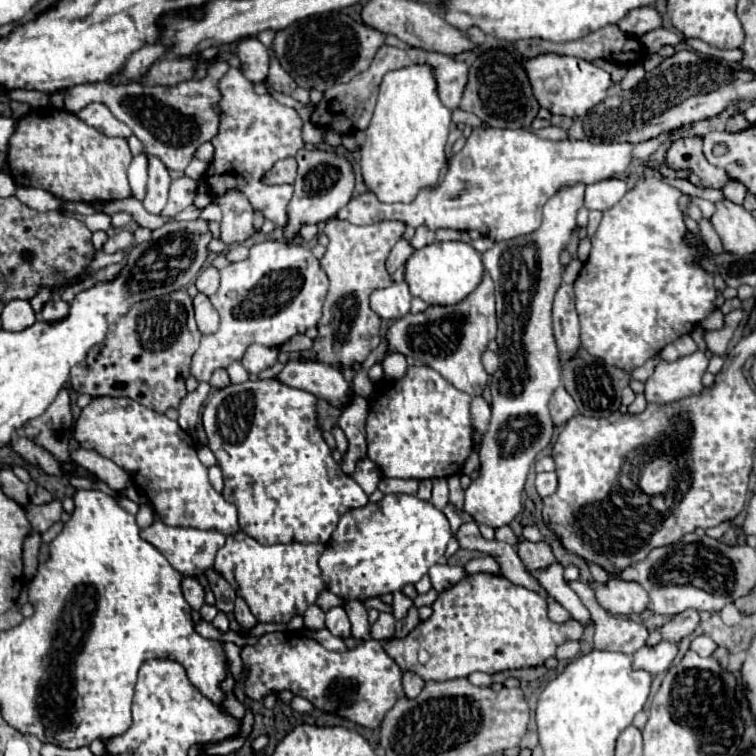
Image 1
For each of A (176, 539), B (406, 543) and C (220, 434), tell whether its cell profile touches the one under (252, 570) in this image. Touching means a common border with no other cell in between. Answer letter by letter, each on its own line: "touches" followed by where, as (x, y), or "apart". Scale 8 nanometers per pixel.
A: touches (217, 550)
B: touches (320, 567)
C: touches (277, 543)

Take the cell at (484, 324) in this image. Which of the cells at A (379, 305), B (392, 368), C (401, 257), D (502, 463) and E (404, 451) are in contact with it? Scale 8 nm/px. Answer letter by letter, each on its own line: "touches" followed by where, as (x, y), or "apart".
A: touches (399, 318)
B: touches (400, 354)
C: apart
D: touches (495, 302)
E: touches (443, 377)

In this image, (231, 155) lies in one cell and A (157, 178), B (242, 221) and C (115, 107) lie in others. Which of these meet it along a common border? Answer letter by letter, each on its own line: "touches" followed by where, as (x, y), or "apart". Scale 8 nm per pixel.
A: apart
B: touches (240, 192)
C: touches (217, 104)

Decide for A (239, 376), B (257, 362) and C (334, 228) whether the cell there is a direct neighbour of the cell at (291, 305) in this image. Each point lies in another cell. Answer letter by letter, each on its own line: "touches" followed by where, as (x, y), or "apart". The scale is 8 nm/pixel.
A: touches (232, 362)
B: touches (258, 344)
C: touches (326, 293)

